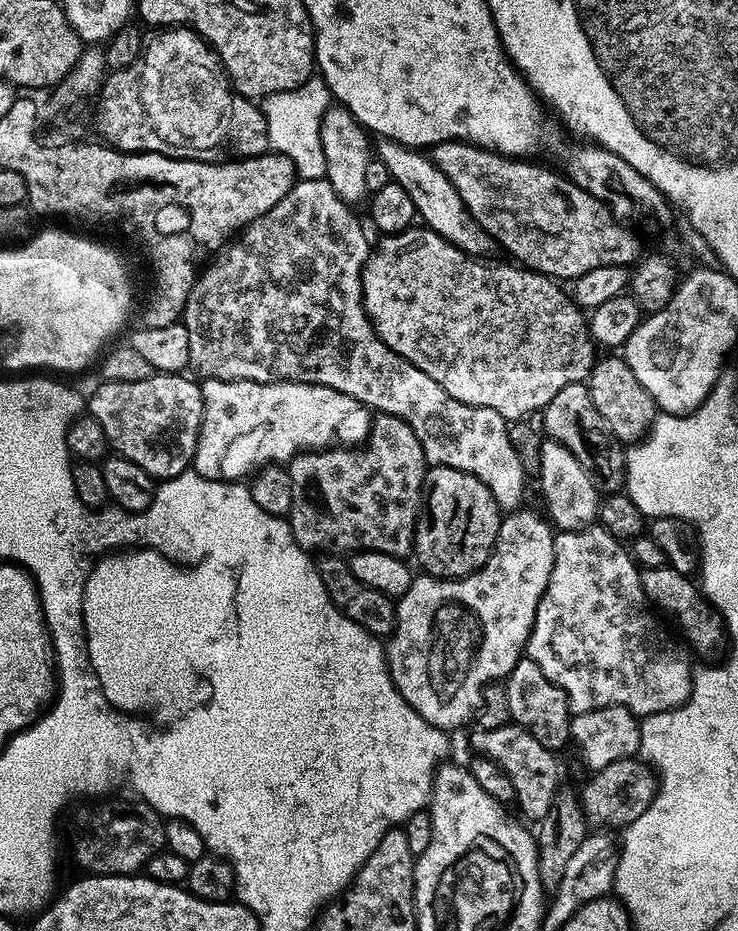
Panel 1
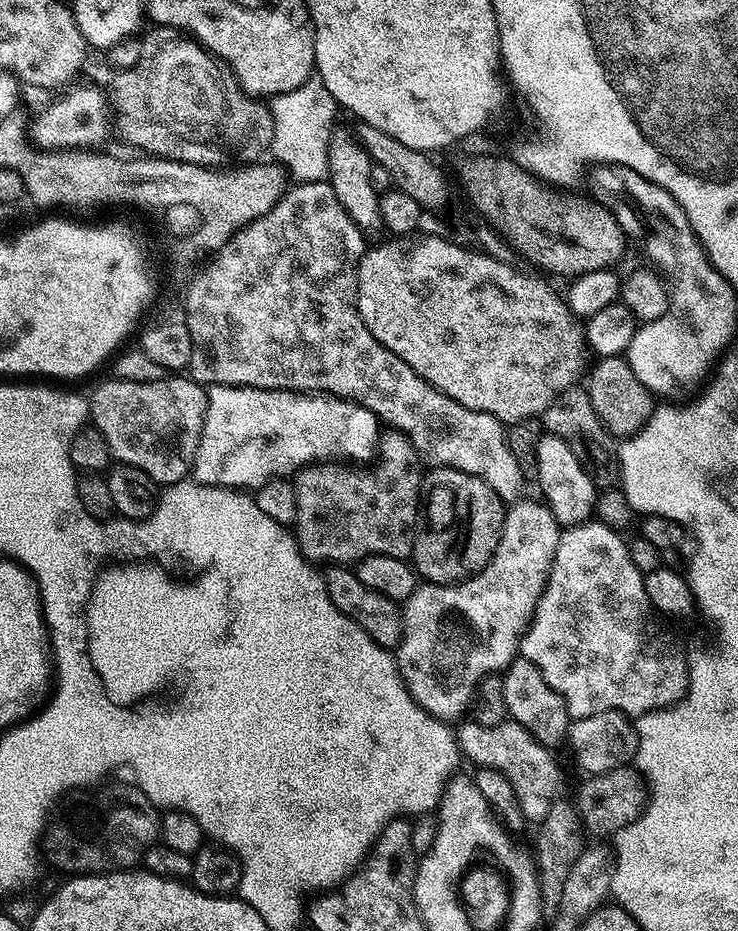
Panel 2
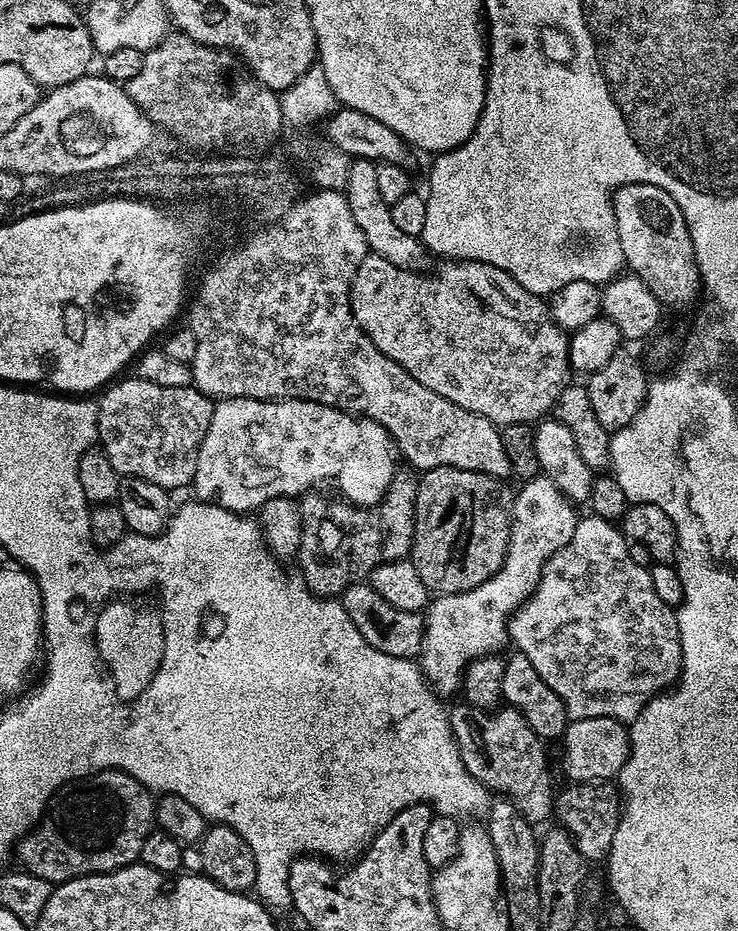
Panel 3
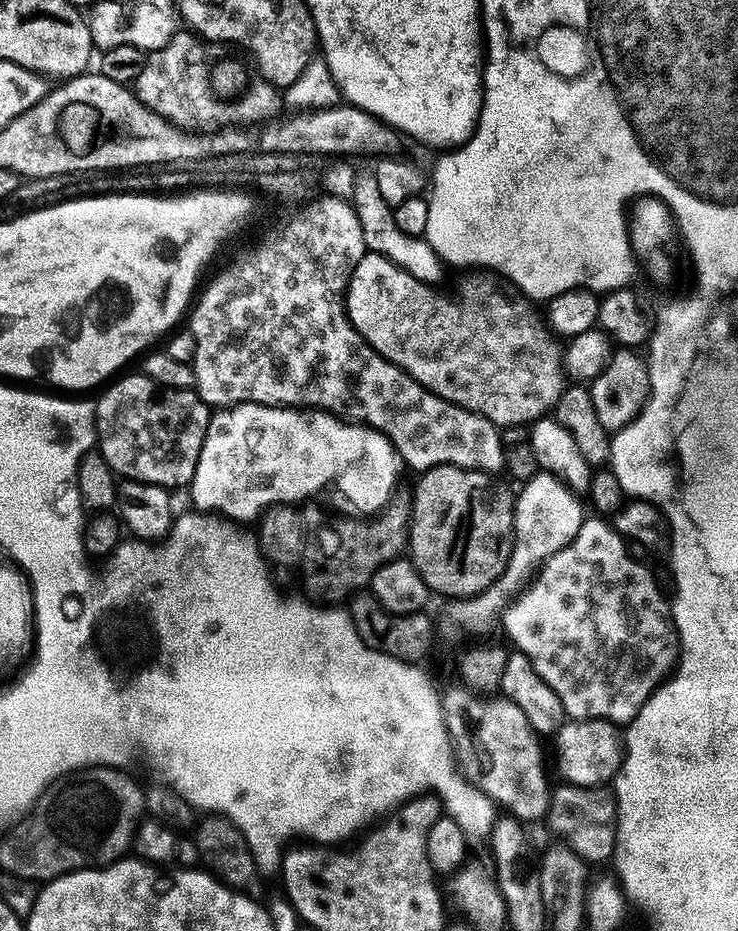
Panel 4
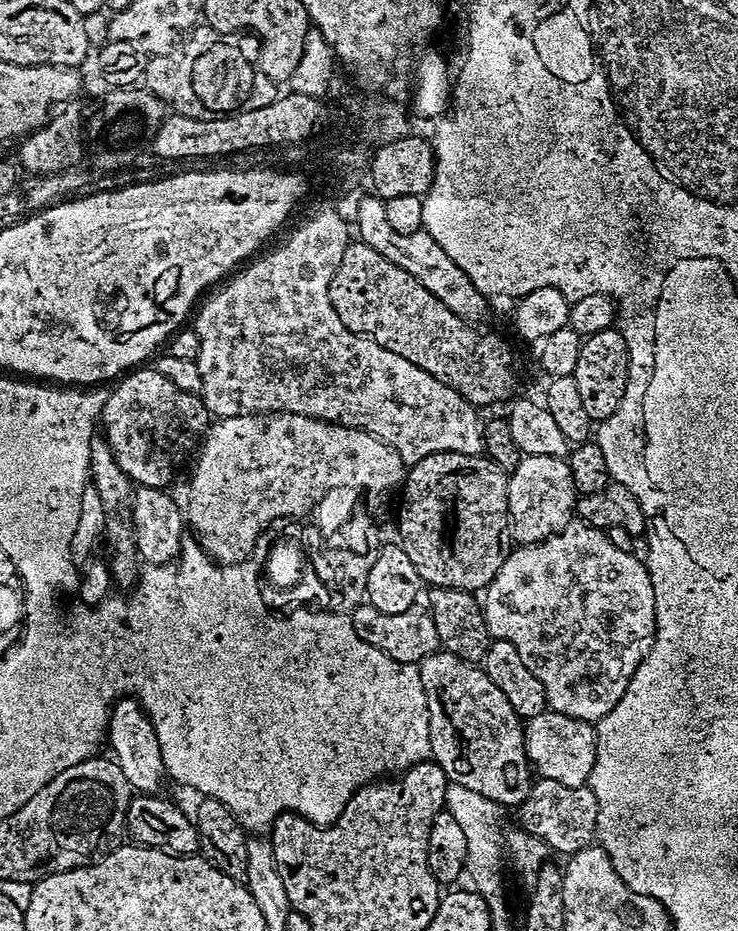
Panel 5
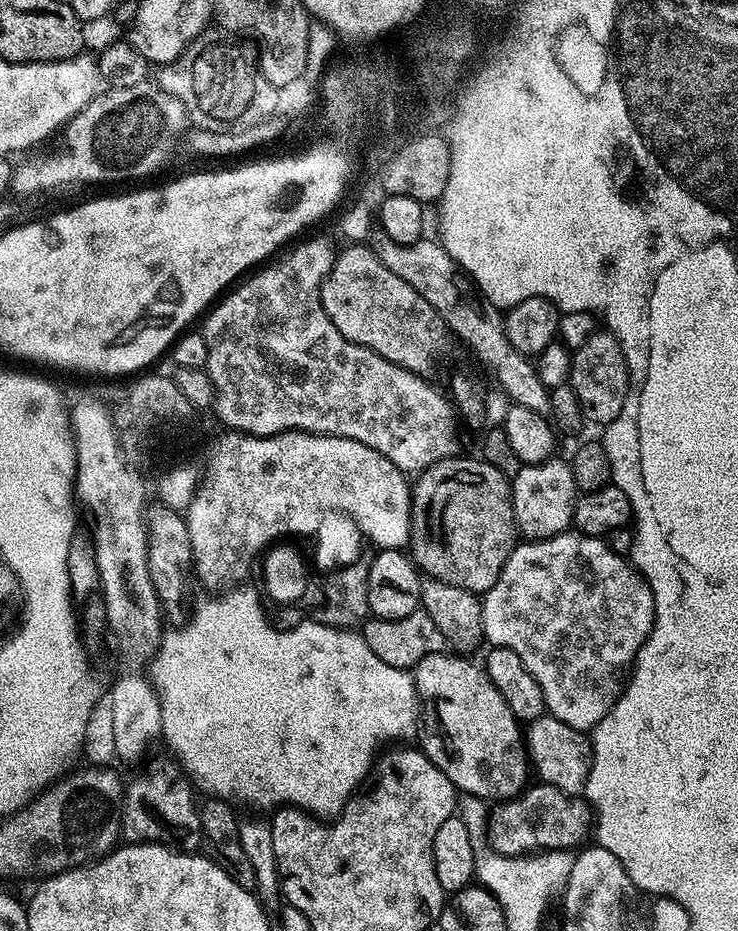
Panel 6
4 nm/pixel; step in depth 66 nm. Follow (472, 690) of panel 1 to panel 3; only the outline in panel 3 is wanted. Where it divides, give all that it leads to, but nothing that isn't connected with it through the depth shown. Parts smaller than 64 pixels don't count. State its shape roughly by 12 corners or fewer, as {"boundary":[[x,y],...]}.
{"boundary":[[543,474],[517,491],[502,566],[423,613],[418,667],[441,698],[509,643],[516,609],[572,540]]}

